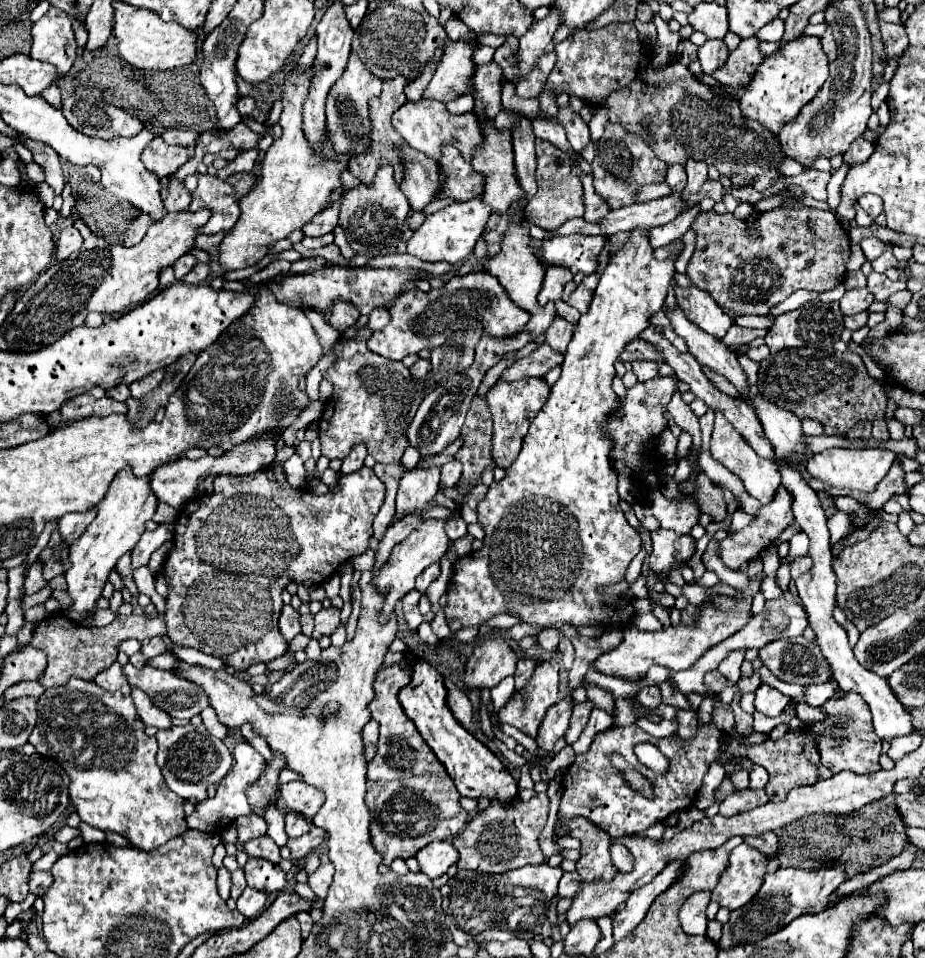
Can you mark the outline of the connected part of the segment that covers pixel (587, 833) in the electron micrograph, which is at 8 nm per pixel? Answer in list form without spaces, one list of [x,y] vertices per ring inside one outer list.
[[[574,818],[564,822],[562,836],[572,836],[580,840],[580,860],[576,862],[576,872],[582,880],[610,880],[618,870],[610,858],[610,836],[598,826],[592,826],[586,818]]]

